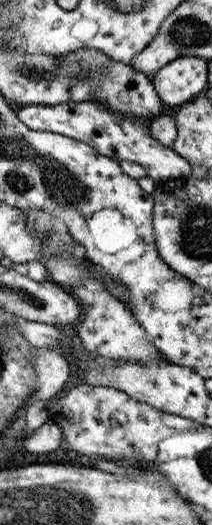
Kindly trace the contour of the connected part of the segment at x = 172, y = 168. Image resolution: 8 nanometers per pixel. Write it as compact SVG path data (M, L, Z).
M96 101L70 102L55 106L31 105L16 108L17 118L34 131L49 131L50 133L65 135L87 143L100 155L109 156L110 159L132 161L138 163L146 170L146 176L156 184L162 181L188 177L192 173L190 163L178 155L171 146L158 143L149 134L149 125L152 120L144 117L135 117L119 111L113 111Z

